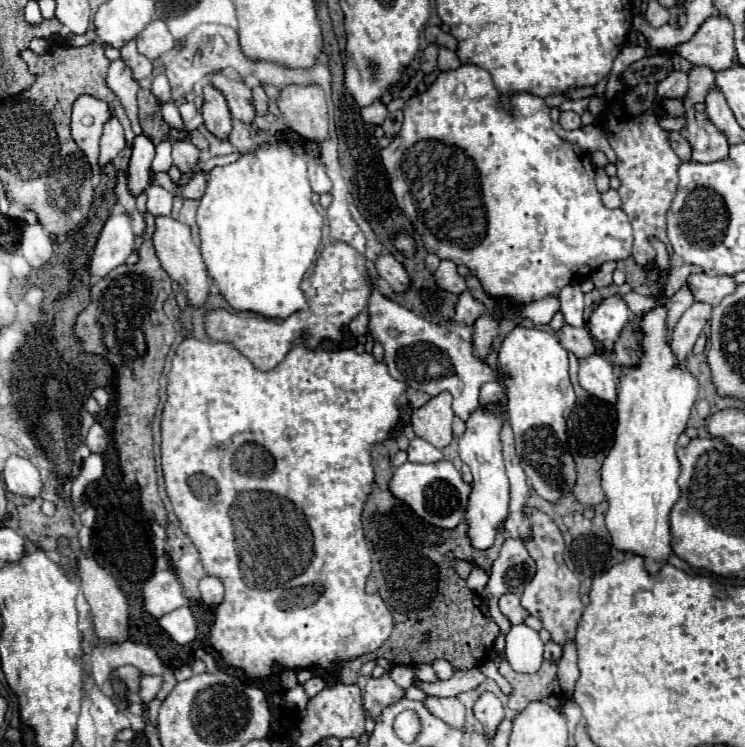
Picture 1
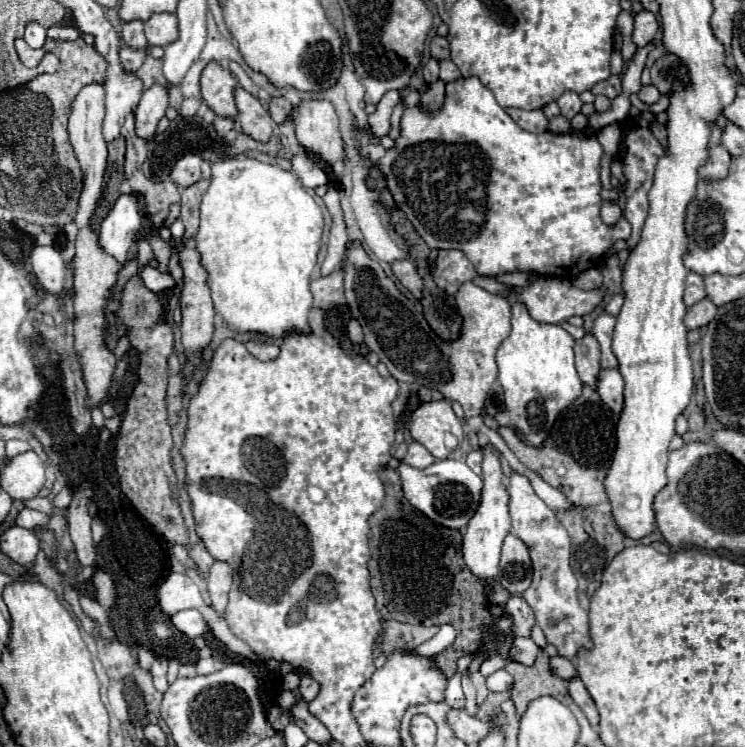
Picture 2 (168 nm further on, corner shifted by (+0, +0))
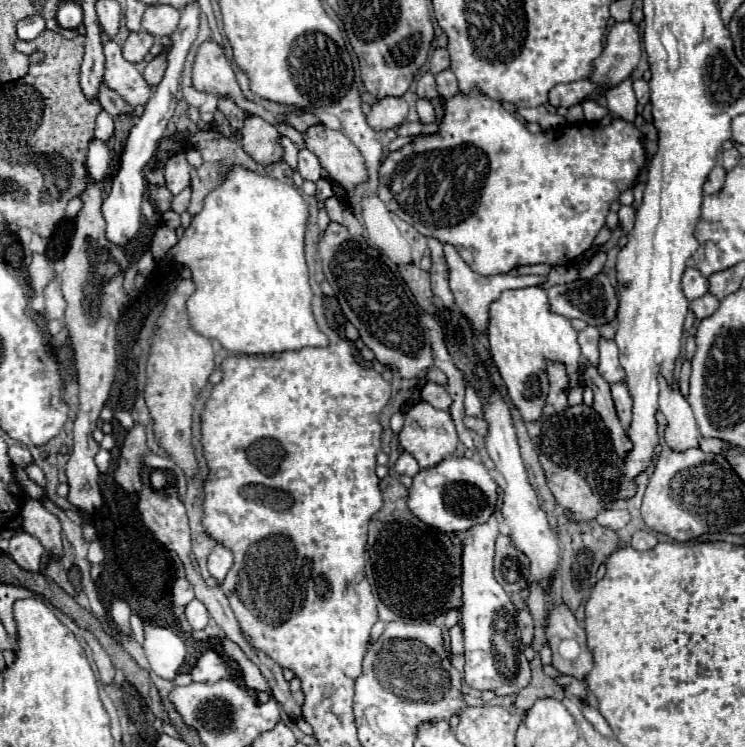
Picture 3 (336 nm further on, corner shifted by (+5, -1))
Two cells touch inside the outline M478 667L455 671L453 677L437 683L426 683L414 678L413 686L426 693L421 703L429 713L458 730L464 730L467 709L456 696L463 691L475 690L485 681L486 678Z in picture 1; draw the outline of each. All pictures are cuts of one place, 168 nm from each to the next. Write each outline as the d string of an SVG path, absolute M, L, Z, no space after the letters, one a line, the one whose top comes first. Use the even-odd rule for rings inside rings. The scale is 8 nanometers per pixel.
M478 667L455 671L453 677L447 681L437 681L437 683L426 683L414 678L413 686L426 693L426 696L454 697L463 691L475 690L485 681L486 678Z
M427 695L421 703L428 709L429 713L442 719L442 722L464 730L466 710L464 704L454 697L435 697Z

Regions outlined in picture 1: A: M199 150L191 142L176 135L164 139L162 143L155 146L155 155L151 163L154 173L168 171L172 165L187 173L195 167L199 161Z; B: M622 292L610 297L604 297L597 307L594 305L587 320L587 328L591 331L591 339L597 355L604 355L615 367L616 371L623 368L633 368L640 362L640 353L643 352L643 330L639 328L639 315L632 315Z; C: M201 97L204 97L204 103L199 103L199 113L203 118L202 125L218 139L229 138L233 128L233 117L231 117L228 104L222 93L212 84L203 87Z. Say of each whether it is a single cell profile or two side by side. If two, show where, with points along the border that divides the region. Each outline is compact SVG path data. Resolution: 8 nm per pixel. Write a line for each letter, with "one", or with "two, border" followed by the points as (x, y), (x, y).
A: two, border (172, 137), (170, 141), (170, 156), (173, 164)
B: two, border (632, 315), (617, 334), (610, 350), (607, 351), (594, 336), (591, 336)
C: one

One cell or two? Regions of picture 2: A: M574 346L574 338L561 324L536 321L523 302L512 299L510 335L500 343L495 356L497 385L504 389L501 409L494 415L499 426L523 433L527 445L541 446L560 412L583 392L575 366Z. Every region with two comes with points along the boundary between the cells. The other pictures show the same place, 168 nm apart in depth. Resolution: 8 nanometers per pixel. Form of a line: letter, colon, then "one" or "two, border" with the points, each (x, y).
A: one

